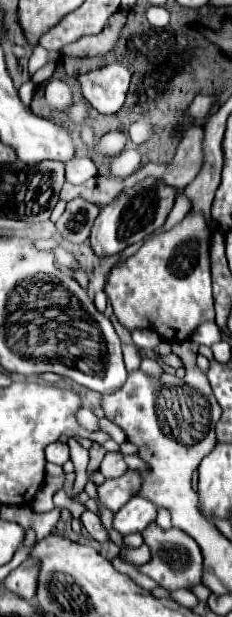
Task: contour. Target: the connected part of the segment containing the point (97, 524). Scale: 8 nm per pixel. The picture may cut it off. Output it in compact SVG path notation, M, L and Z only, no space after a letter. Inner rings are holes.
M86 509L86 511L82 513L80 521L82 521L82 525L86 527L86 531L88 531L96 541L100 541L100 543L110 541L108 529L102 525L102 521L100 521L100 517L98 517L96 513L92 513L92 511L88 511L88 509Z

